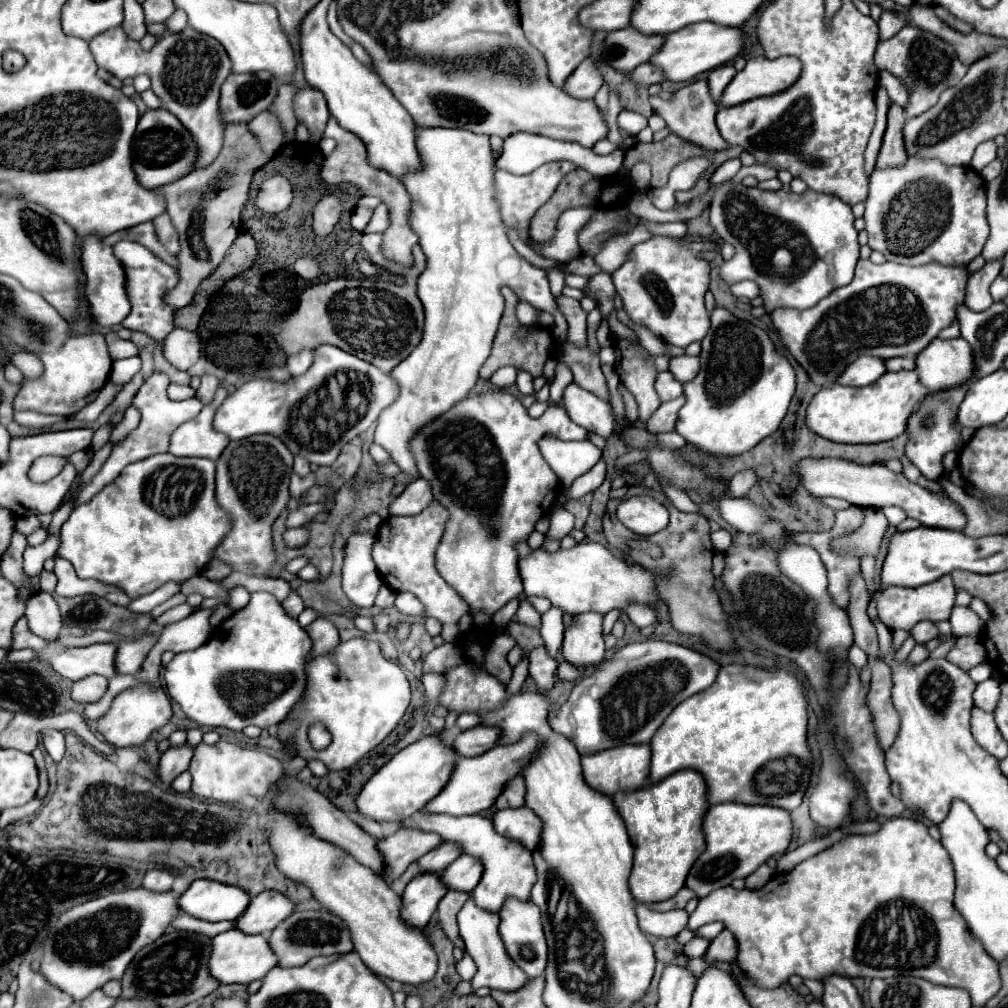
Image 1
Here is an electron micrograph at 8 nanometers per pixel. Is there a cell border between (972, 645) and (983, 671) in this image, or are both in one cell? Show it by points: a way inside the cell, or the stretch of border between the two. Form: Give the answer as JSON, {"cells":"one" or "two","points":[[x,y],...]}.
{"cells":"two","points":[[968,671],[974,668],[974,666],[978,666],[978,664],[981,664],[982,662],[985,662],[987,660]]}

